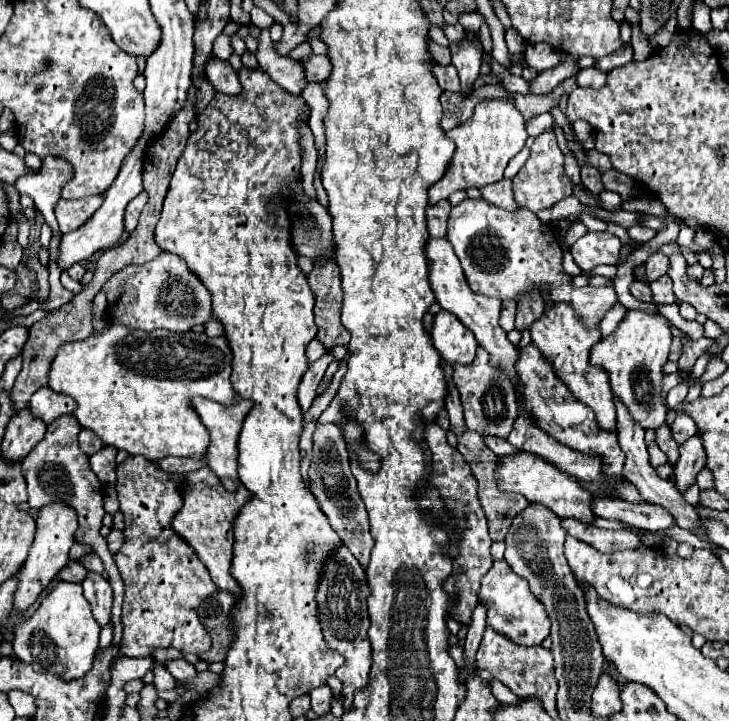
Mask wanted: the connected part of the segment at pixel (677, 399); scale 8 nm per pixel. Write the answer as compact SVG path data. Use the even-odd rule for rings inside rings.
M678 384L676 388L672 388L672 390L668 392L668 396L666 396L666 404L668 404L668 408L676 412L676 408L684 402L686 394L688 394L688 388L686 388L684 384Z

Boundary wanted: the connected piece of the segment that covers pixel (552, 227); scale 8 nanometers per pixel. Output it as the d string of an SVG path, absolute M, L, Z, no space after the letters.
M466 198L454 206L448 216L448 242L454 246L454 252L462 262L470 288L478 294L498 298L500 302L512 300L520 304L530 290L540 292L540 288L546 286L550 300L570 304L576 316L590 330L596 330L606 312L618 302L614 284L586 288L572 286L572 276L562 268L560 228L556 224L544 224L528 208L516 208L508 212L492 206L484 198Z

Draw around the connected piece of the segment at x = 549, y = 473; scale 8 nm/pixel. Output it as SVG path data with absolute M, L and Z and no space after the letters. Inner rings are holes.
M518 452L514 456L502 458L502 466L498 466L498 470L496 470L496 480L498 480L500 490L518 492L518 494L526 496L528 502L540 502L540 504L548 506L552 512L556 512L560 518L576 518L586 524L592 524L596 518L590 512L590 504L592 504L594 496L590 496L590 492L586 492L572 476L564 474L558 466L554 466L530 452Z

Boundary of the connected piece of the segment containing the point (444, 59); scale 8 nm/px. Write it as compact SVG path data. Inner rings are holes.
M430 40L428 52L432 54L432 58L434 58L438 64L450 64L450 48L440 46L440 44L436 44L434 40Z

